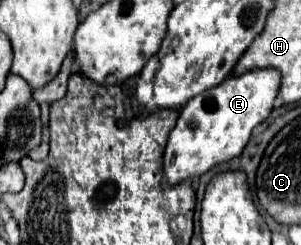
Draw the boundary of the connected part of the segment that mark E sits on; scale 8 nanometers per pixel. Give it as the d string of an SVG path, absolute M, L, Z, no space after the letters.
M255 69L239 77L229 75L215 89L207 89L207 93L201 93L187 101L177 117L177 125L169 135L163 155L163 171L167 183L177 185L185 179L195 179L215 165L227 163L233 157L241 155L253 127L269 117L273 101L277 97L279 81L281 77L277 69Z

